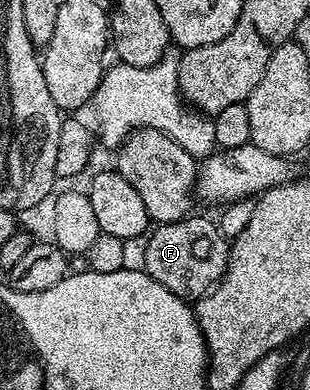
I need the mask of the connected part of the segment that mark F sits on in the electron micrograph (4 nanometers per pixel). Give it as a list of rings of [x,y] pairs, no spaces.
[[[187,217],[175,223],[159,223],[146,235],[148,250],[144,257],[146,274],[164,285],[176,297],[197,301],[208,291],[214,290],[215,283],[226,272],[230,256],[230,243],[212,218],[194,219]]]

